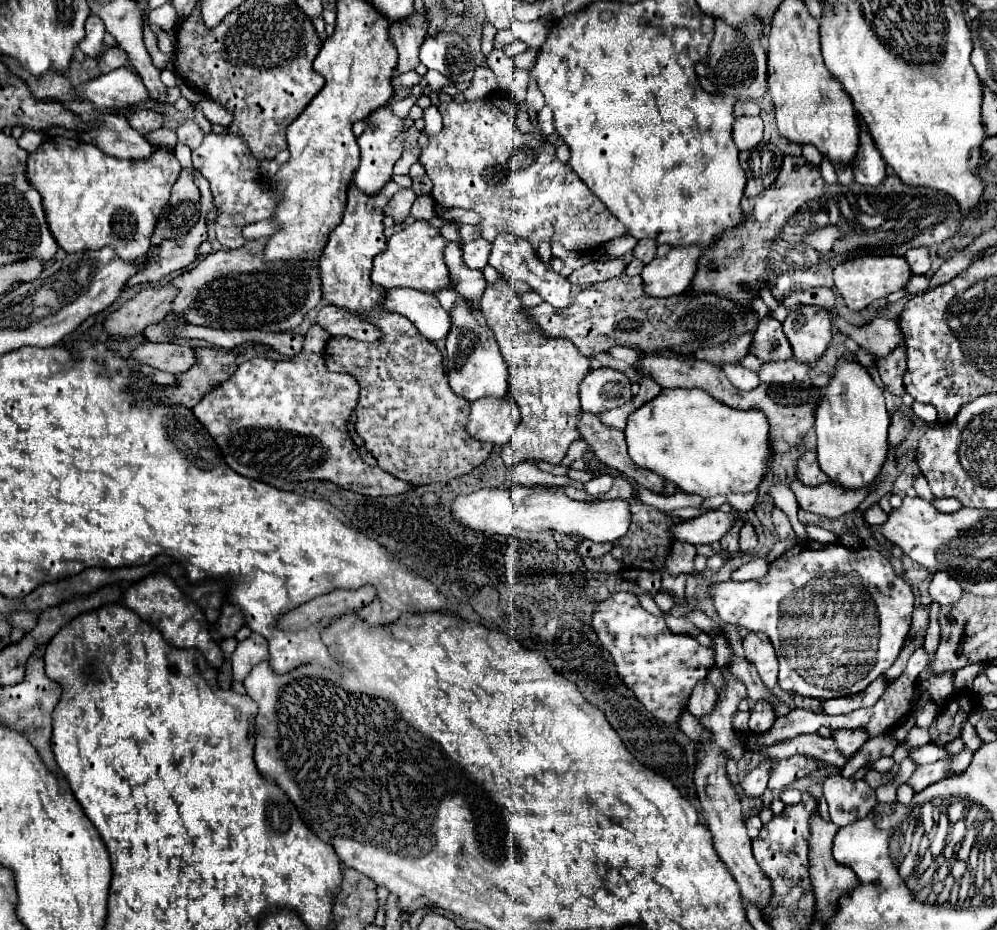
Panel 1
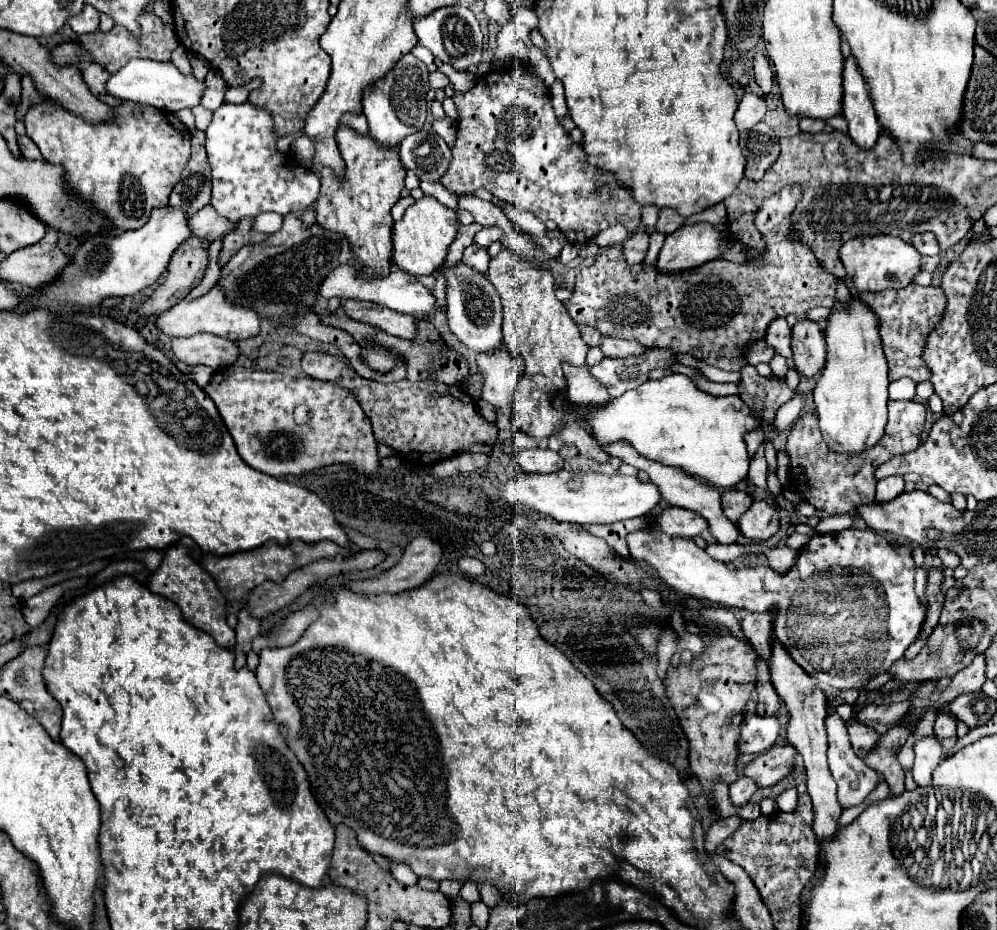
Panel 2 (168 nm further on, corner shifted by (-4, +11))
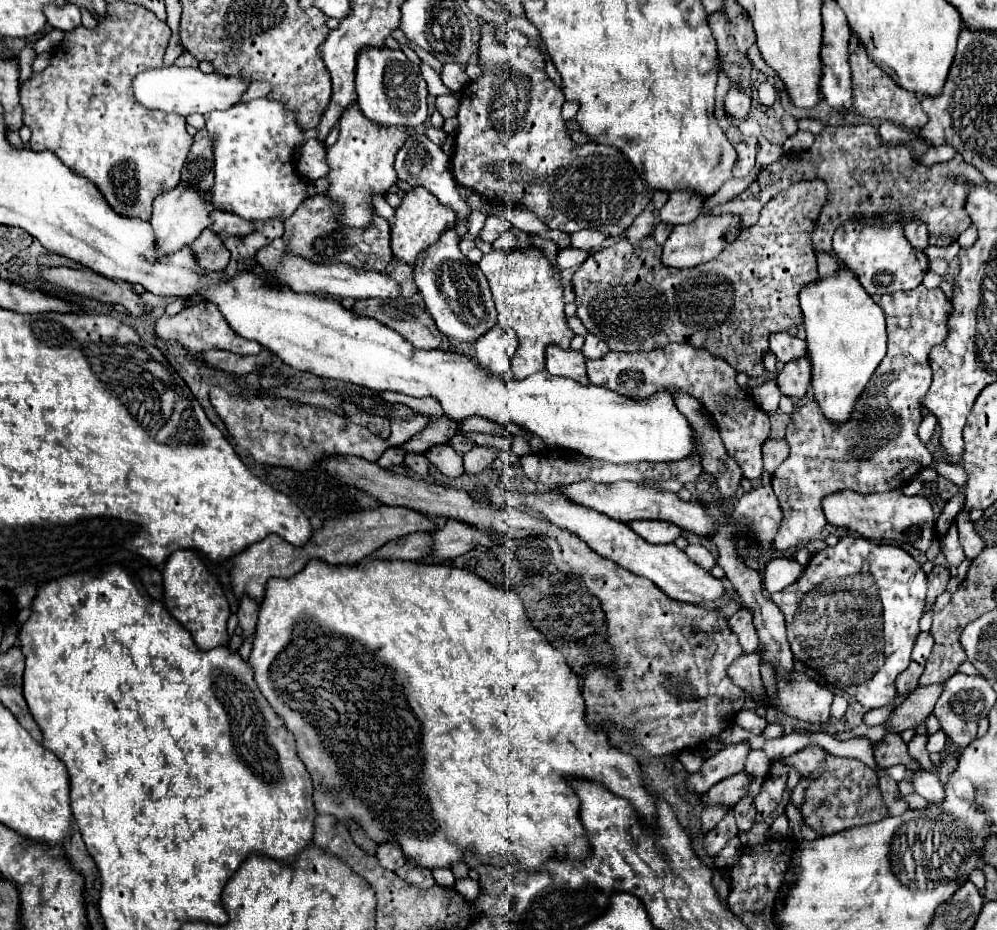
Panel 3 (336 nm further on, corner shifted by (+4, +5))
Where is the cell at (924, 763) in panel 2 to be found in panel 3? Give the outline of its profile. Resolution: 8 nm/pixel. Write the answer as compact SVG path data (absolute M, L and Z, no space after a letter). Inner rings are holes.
M917 769L911 773L911 783L915 787L915 793L925 797L927 801L941 801L943 799L943 785L939 777L931 769Z

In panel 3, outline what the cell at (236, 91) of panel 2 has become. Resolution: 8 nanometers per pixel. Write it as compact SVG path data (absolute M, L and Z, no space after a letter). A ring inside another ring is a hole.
M253 81L247 91L241 95L241 101L251 101L251 99L259 99L259 97L265 97L269 93L269 85L267 83L261 83L261 81Z

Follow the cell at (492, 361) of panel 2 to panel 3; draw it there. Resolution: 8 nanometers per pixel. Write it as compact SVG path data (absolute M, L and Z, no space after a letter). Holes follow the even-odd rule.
M497 325L489 335L481 335L475 343L475 361L495 377L507 377L511 371L509 355L517 351L517 337L513 331L501 331Z

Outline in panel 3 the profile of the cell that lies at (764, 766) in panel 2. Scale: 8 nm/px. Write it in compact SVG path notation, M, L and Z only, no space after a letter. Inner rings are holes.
M747 771L735 773L729 779L723 779L721 783L713 785L705 795L705 803L707 805L713 805L713 803L735 805L743 795L747 795L751 783L753 783L753 775L749 775Z

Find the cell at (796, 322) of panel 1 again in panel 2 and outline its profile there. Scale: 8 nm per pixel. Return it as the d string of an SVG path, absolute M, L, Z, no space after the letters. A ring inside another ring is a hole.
M801 319L793 327L793 367L805 379L813 379L825 365L825 337L811 319Z

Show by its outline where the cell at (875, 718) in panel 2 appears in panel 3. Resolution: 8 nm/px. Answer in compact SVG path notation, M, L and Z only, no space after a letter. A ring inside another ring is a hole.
M929 685L929 687L917 687L899 707L895 707L889 715L889 719L883 723L887 731L901 733L905 729L913 729L921 721L929 717L929 713L935 707L935 701L941 695L943 685Z

